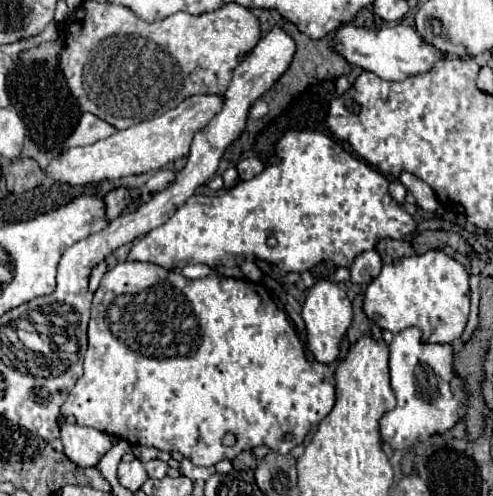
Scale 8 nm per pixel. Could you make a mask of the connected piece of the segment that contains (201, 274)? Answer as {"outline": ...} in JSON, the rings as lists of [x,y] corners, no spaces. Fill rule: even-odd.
{"outline":[[[186,265],[182,269],[182,275],[188,277],[188,279],[204,279],[208,275],[212,275],[214,269],[210,269],[208,265]]]}

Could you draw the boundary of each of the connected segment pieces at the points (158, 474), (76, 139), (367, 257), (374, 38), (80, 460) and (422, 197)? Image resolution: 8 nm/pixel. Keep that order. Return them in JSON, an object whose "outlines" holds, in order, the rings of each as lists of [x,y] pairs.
{"outlines":[[[[152,459],[144,467],[146,467],[146,473],[148,473],[150,479],[162,479],[162,477],[166,477],[168,465],[164,461],[160,461],[160,459]]],[[[84,113],[80,117],[80,125],[74,129],[74,133],[66,139],[66,147],[76,147],[76,145],[90,145],[96,143],[98,139],[110,137],[112,133],[116,133],[116,127],[112,127],[110,123],[104,123],[102,119],[98,119],[92,113]]],[[[366,251],[362,255],[358,255],[350,267],[352,273],[352,283],[358,285],[368,285],[372,279],[376,279],[376,275],[380,275],[382,269],[382,261],[378,251]]],[[[348,23],[336,31],[336,51],[348,63],[372,71],[386,81],[404,81],[412,75],[420,75],[424,71],[430,71],[436,61],[446,57],[444,51],[436,51],[436,47],[424,43],[416,29],[402,23],[382,29],[364,29]]],[[[64,423],[60,431],[64,455],[78,467],[96,467],[104,453],[112,447],[110,437],[98,429]]],[[[402,171],[398,179],[414,195],[418,207],[422,207],[424,211],[436,211],[438,209],[438,199],[436,199],[432,187],[428,187],[428,183],[424,183],[422,179],[416,179],[416,175],[412,175],[410,171]]]]}

